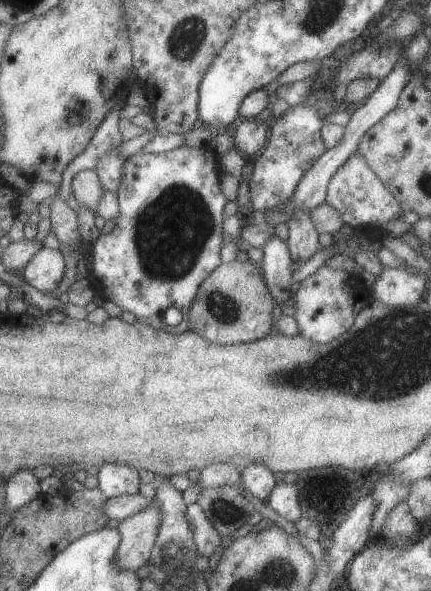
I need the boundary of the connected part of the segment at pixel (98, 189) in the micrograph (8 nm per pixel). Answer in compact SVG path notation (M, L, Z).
M81 170L77 172L72 177L71 189L77 205L95 214L96 207L105 189L102 188L94 170Z

